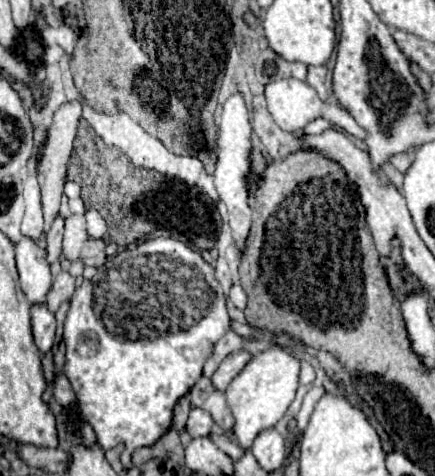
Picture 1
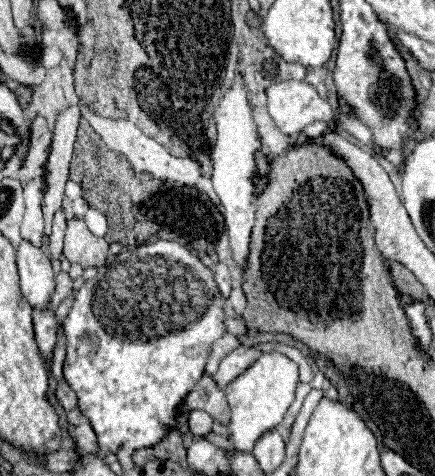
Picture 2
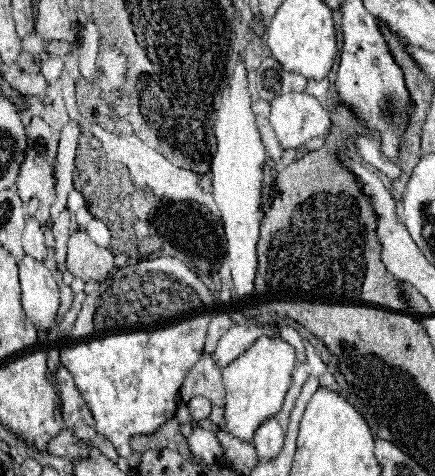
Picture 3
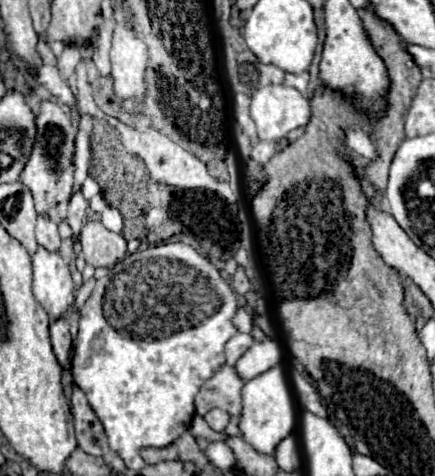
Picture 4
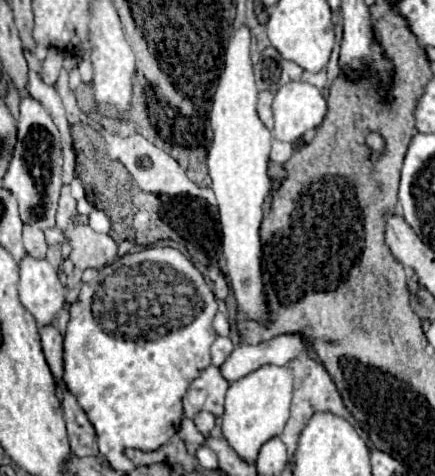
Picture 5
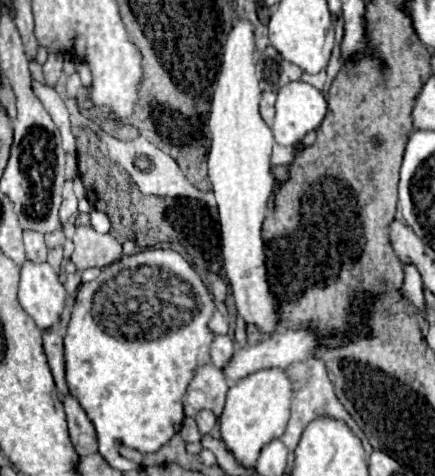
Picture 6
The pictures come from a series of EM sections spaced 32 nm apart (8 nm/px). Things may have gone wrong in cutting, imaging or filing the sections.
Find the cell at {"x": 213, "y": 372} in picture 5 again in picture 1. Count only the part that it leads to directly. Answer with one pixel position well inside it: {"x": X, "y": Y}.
{"x": 204, "y": 396}

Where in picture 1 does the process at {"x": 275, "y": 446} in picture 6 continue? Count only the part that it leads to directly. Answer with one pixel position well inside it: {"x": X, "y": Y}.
{"x": 270, "y": 449}

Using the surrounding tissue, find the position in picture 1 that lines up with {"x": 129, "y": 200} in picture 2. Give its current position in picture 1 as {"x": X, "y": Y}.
{"x": 129, "y": 200}

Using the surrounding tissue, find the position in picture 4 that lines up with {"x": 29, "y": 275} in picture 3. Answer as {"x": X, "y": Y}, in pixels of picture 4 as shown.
{"x": 41, "y": 262}

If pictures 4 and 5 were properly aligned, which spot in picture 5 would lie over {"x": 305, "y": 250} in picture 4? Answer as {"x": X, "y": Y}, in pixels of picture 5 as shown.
{"x": 322, "y": 247}

